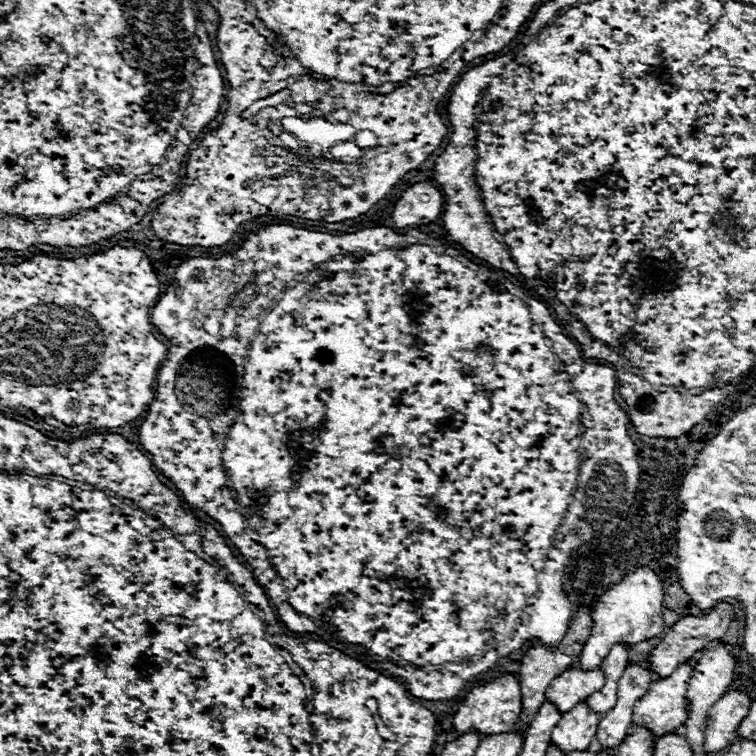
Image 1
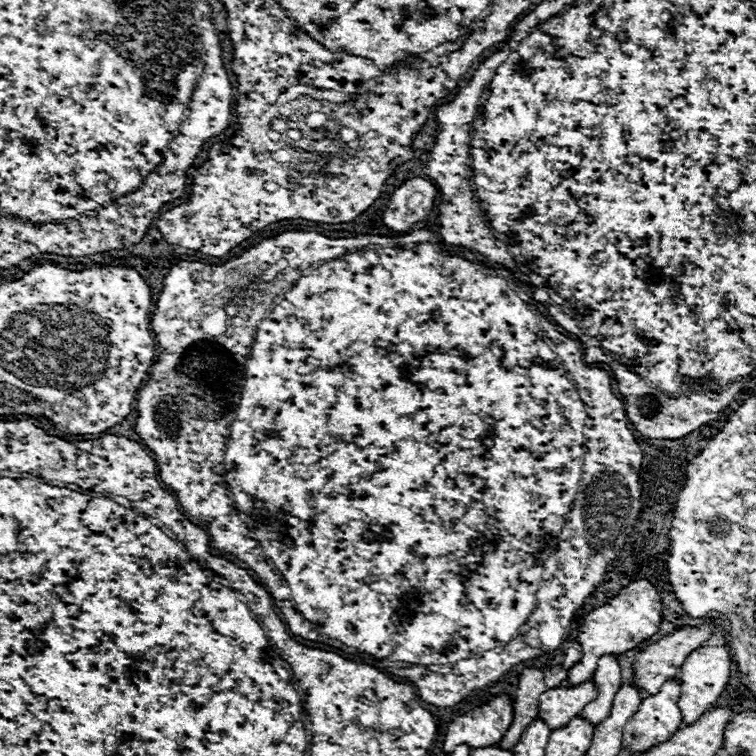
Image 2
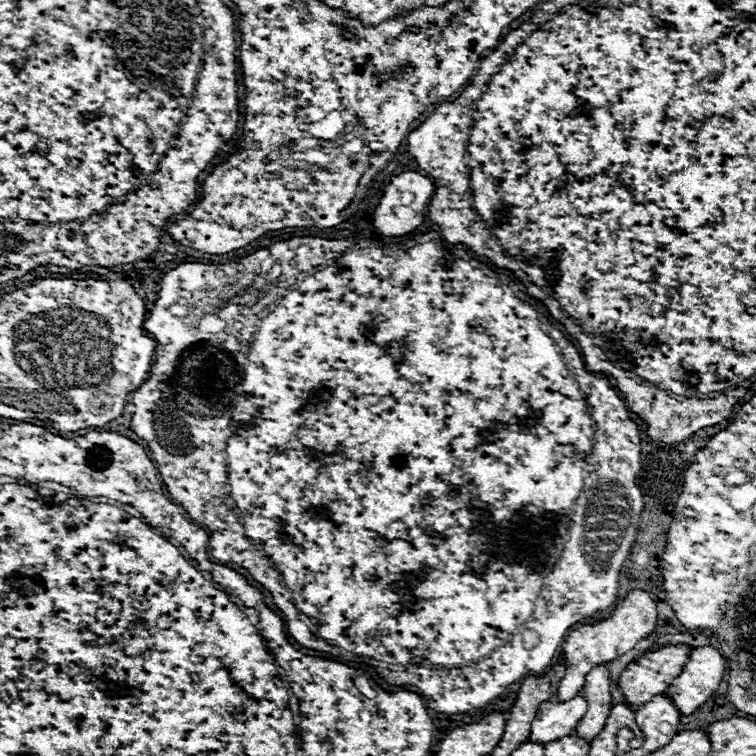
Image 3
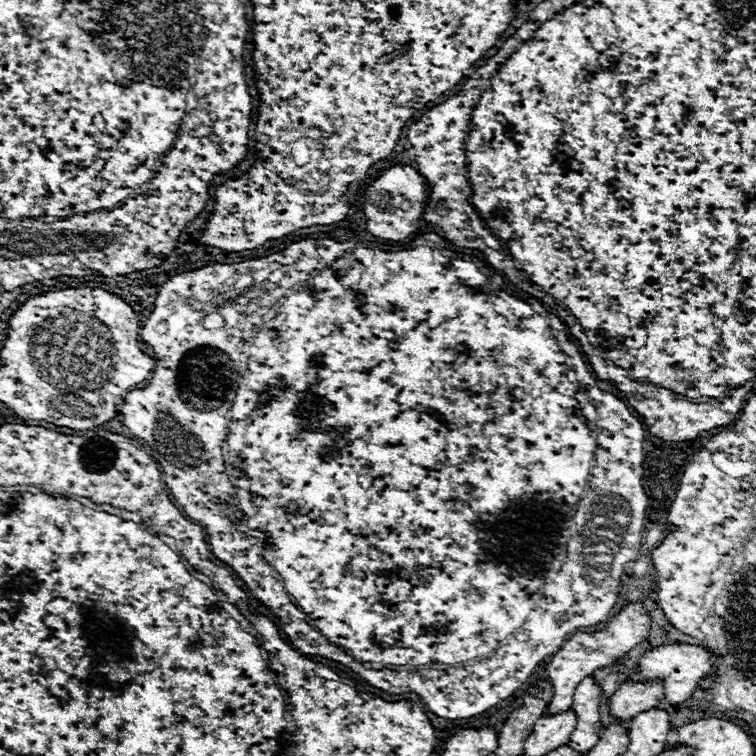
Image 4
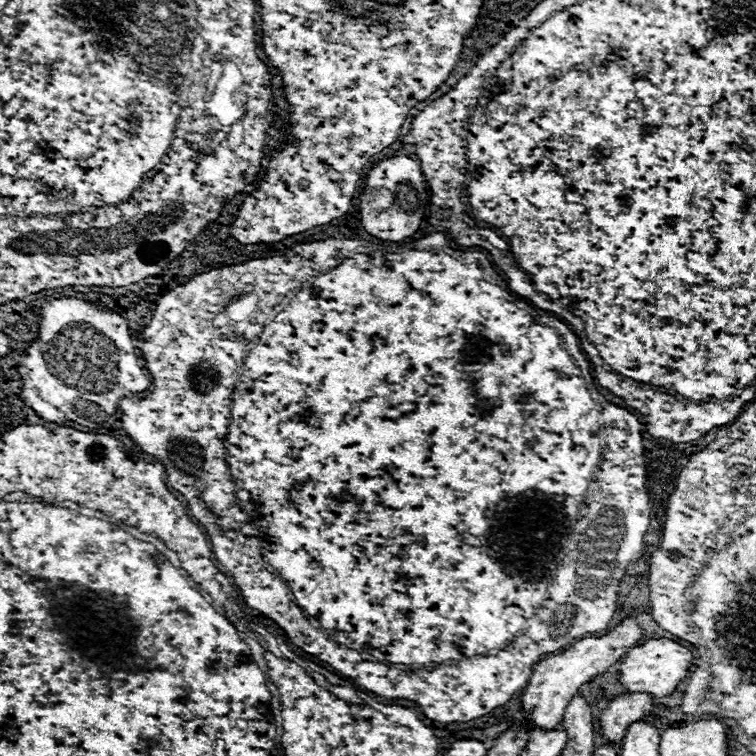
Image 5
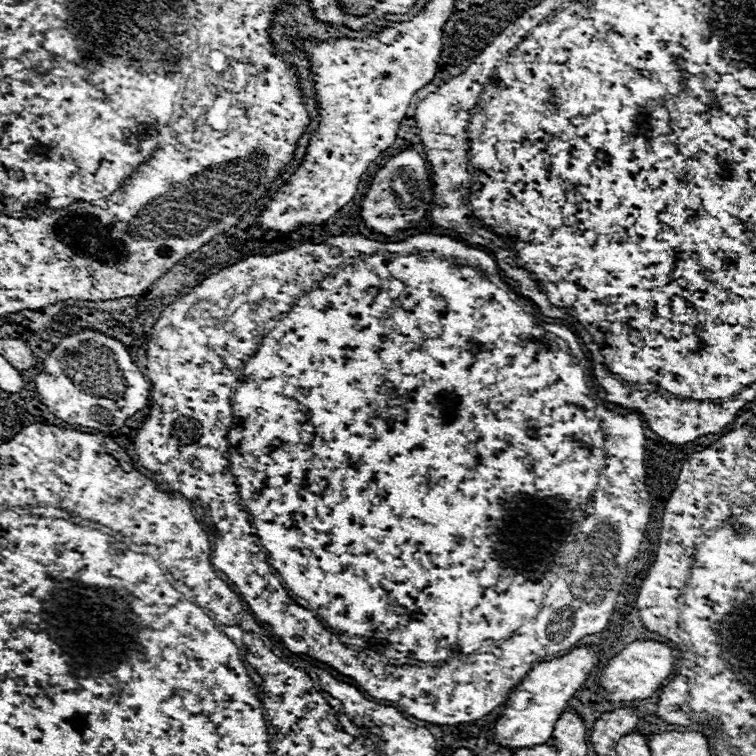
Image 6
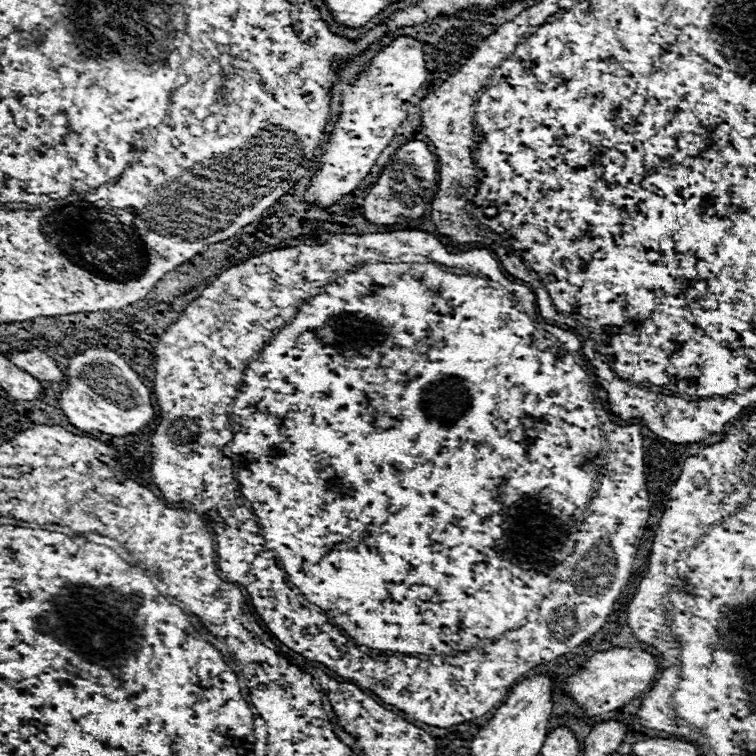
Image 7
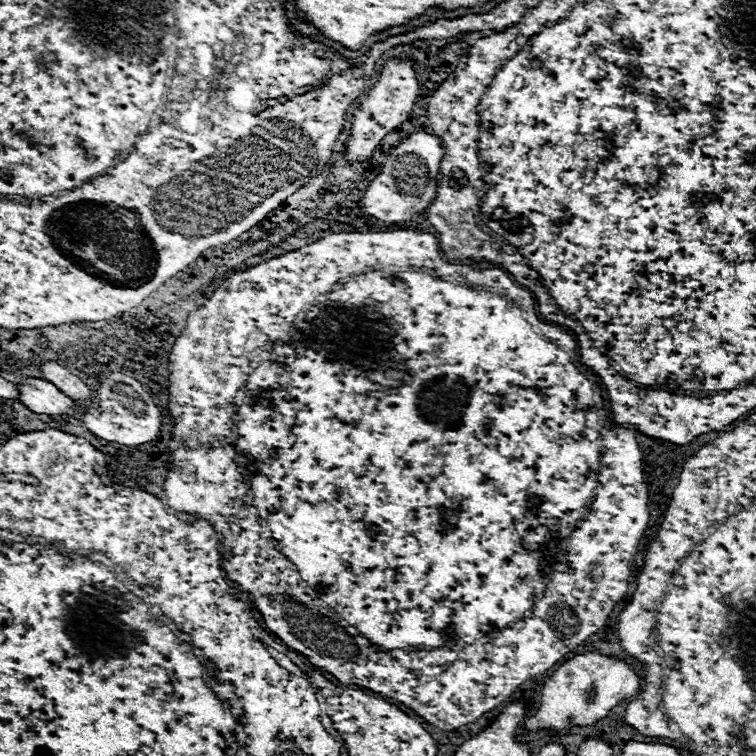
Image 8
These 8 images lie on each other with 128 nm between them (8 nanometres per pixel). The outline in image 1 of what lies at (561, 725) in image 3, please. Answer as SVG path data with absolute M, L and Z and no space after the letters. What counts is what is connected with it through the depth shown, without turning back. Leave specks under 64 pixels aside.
M578 666L568 668L560 678L554 678L546 690L546 702L552 702L560 714L572 710L578 702L598 692L604 686L602 670L582 672Z

